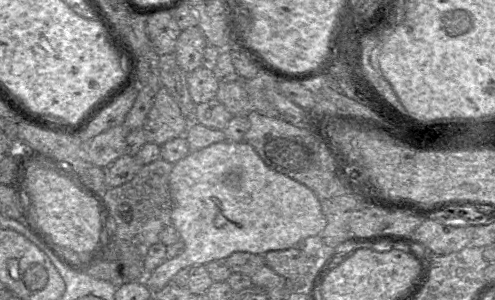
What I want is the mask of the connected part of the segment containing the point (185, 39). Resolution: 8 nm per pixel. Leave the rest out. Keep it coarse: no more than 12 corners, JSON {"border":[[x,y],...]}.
{"border":[[198,26],[182,30],[174,57],[185,73],[202,66],[207,41]]}

